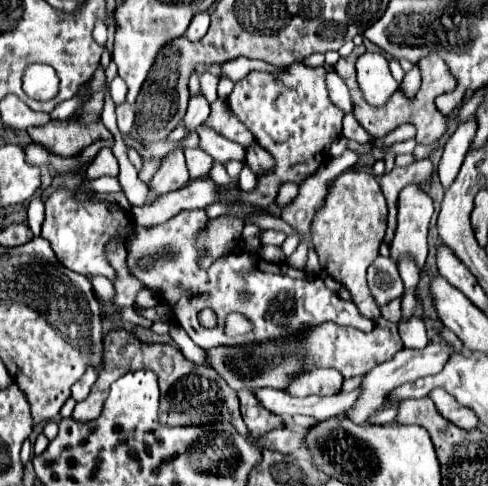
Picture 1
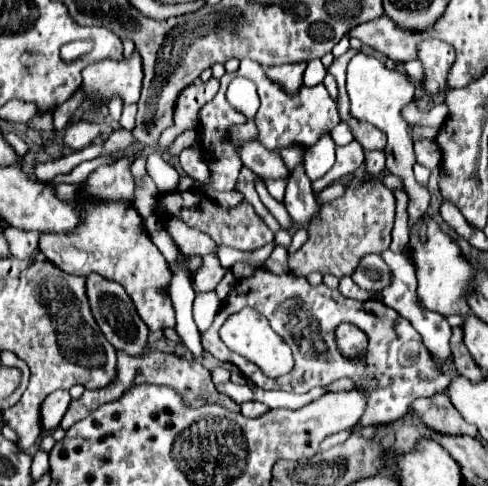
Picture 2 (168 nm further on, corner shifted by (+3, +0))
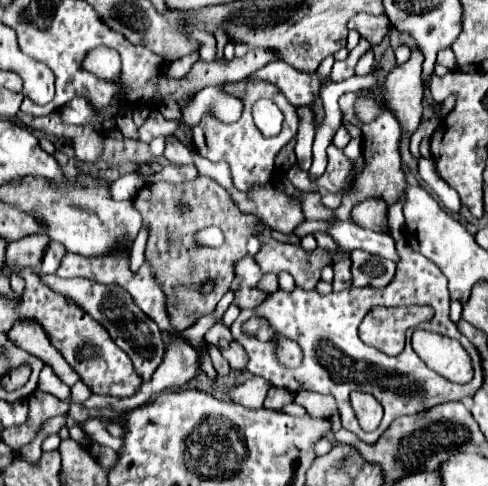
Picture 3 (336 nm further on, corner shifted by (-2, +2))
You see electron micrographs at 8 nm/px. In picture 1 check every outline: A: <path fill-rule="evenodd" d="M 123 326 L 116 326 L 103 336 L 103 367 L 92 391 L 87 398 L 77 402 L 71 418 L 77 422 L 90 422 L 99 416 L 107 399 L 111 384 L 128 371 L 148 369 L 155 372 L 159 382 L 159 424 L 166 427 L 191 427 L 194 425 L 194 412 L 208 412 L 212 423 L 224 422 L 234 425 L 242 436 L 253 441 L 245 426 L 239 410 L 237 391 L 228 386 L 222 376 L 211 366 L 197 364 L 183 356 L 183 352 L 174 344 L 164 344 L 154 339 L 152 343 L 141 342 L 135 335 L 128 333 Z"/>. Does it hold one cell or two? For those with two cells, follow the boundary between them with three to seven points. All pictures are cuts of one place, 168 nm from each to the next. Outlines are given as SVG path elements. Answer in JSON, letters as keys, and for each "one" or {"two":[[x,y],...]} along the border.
{"A":"one"}

